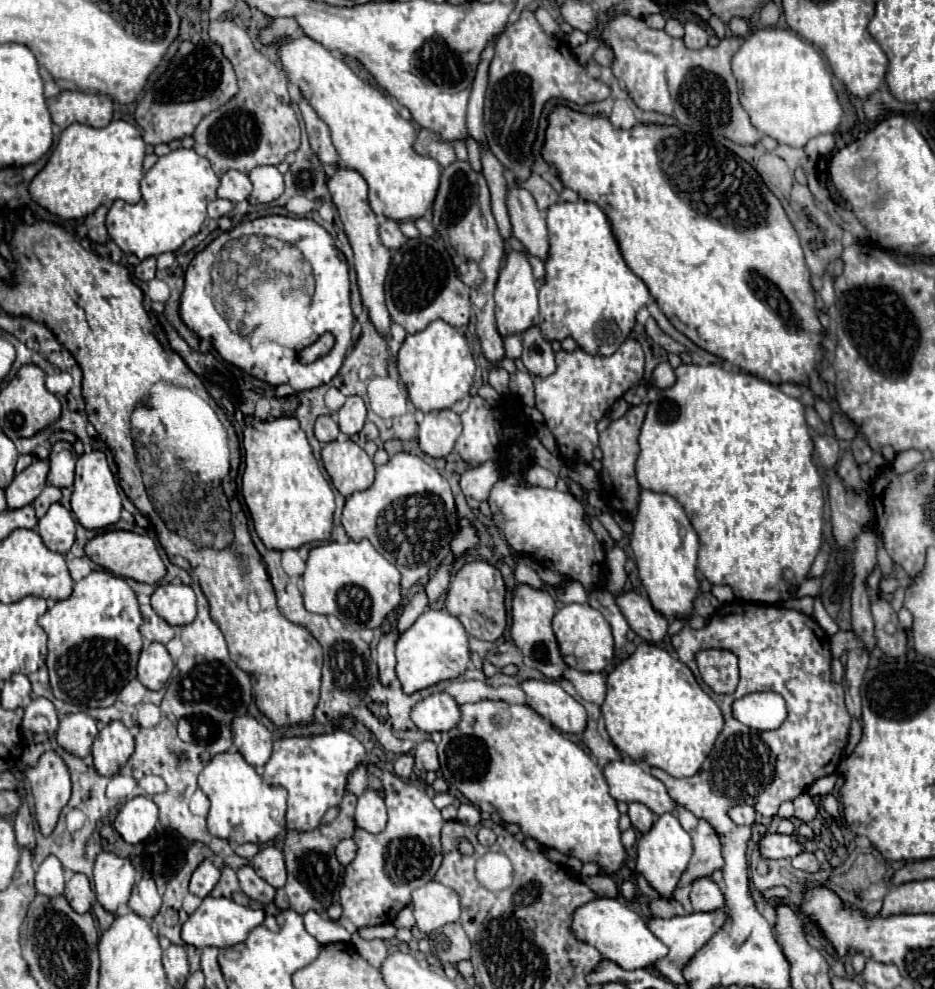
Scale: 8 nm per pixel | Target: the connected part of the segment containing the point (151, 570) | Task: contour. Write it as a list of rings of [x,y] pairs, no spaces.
[[[112,530],[112,532],[104,532],[98,534],[96,538],[92,538],[86,544],[86,556],[102,566],[104,570],[122,576],[122,578],[130,578],[136,582],[144,582],[144,584],[158,584],[164,576],[166,576],[166,566],[156,550],[156,544],[150,536],[140,536],[134,532],[124,532],[124,530]]]

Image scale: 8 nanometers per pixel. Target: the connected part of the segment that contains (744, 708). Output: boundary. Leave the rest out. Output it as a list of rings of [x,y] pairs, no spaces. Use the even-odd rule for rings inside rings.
[[[756,692],[748,694],[734,702],[734,716],[754,728],[754,730],[772,730],[784,722],[786,708],[784,700],[774,692]]]

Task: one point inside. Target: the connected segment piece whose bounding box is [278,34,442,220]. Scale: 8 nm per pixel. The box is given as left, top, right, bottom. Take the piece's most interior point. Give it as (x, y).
(371, 137)

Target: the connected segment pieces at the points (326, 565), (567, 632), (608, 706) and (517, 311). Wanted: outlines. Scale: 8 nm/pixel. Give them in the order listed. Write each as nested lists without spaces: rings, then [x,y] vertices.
[[[368,540],[362,542],[328,542],[310,550],[304,580],[304,606],[316,614],[332,614],[344,626],[378,628],[384,618],[400,604],[400,572],[380,556]]]
[[[566,604],[554,614],[552,628],[566,666],[576,668],[580,672],[600,672],[600,670],[606,670],[608,668],[606,664],[612,662],[612,656],[614,656],[612,630],[610,630],[610,624],[596,608],[588,604]]]
[[[642,642],[634,654],[624,658],[616,668],[608,672],[608,692],[606,700],[600,706],[602,716],[606,716],[606,730],[610,740],[618,746],[618,750],[626,752],[634,762],[646,762],[648,766],[662,768],[670,776],[686,778],[694,776],[704,756],[712,750],[716,736],[724,724],[722,712],[716,702],[698,686],[694,674],[686,664],[682,664],[670,652],[656,644]]]
[[[510,250],[506,254],[500,276],[498,276],[498,282],[496,282],[494,298],[496,298],[498,332],[502,336],[520,334],[520,332],[524,332],[526,328],[532,326],[534,318],[538,316],[538,288],[536,288],[536,280],[534,280],[534,274],[532,274],[530,260],[524,252]]]

